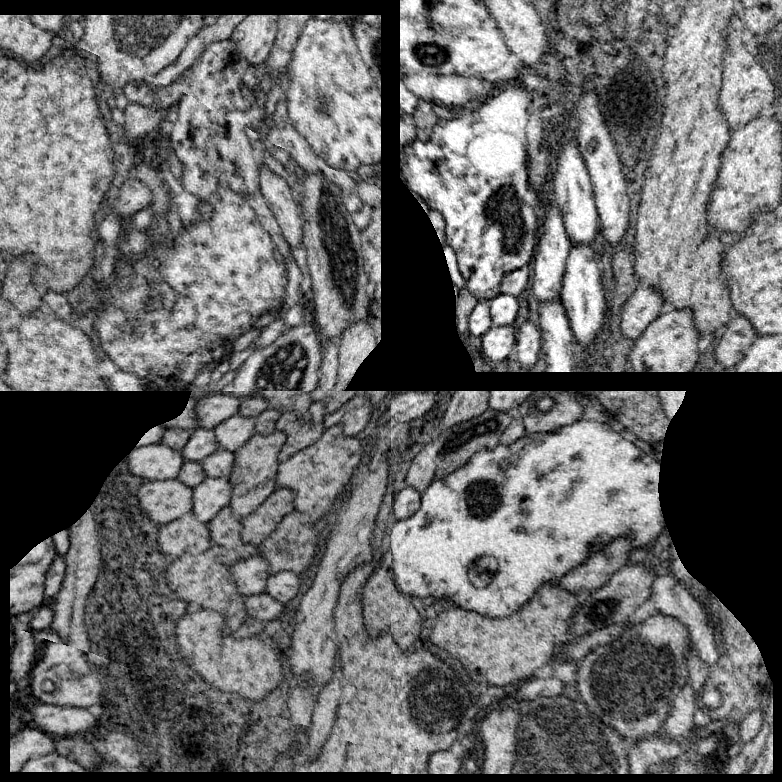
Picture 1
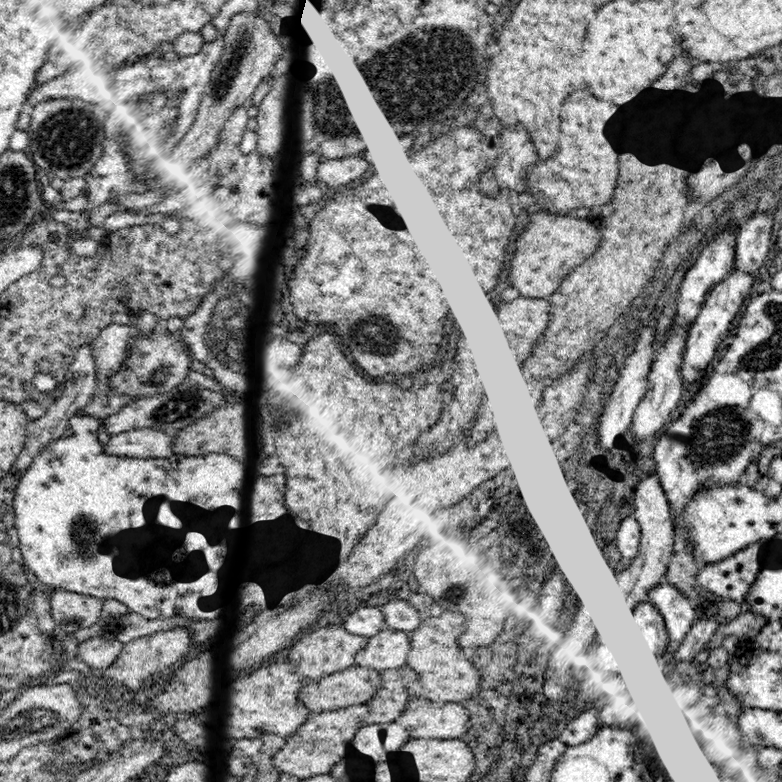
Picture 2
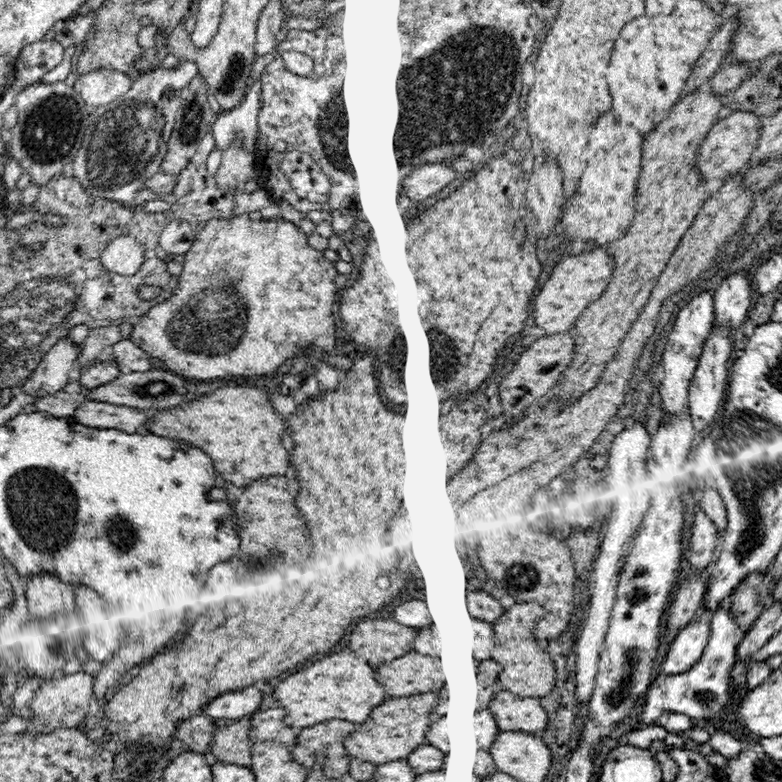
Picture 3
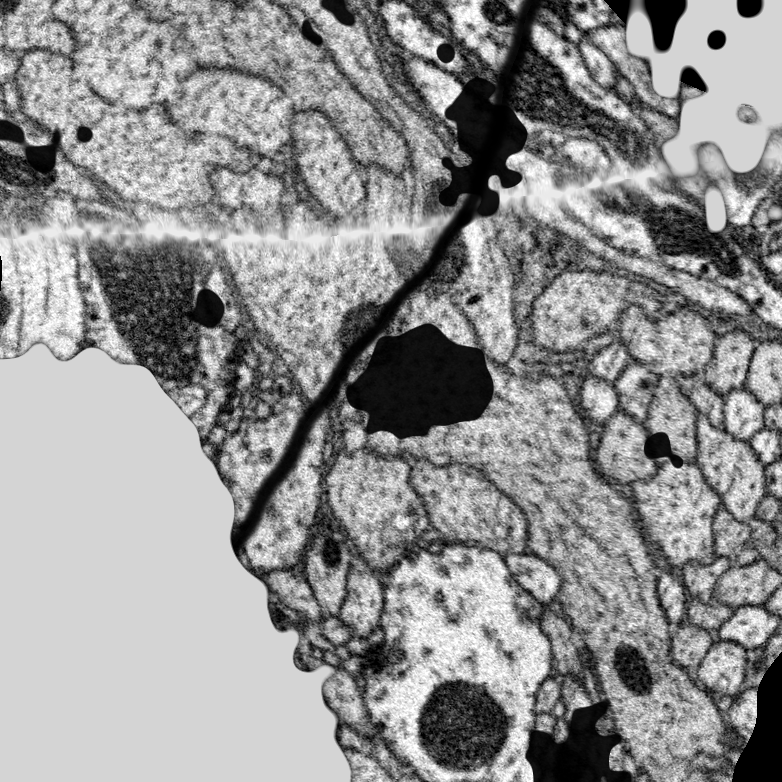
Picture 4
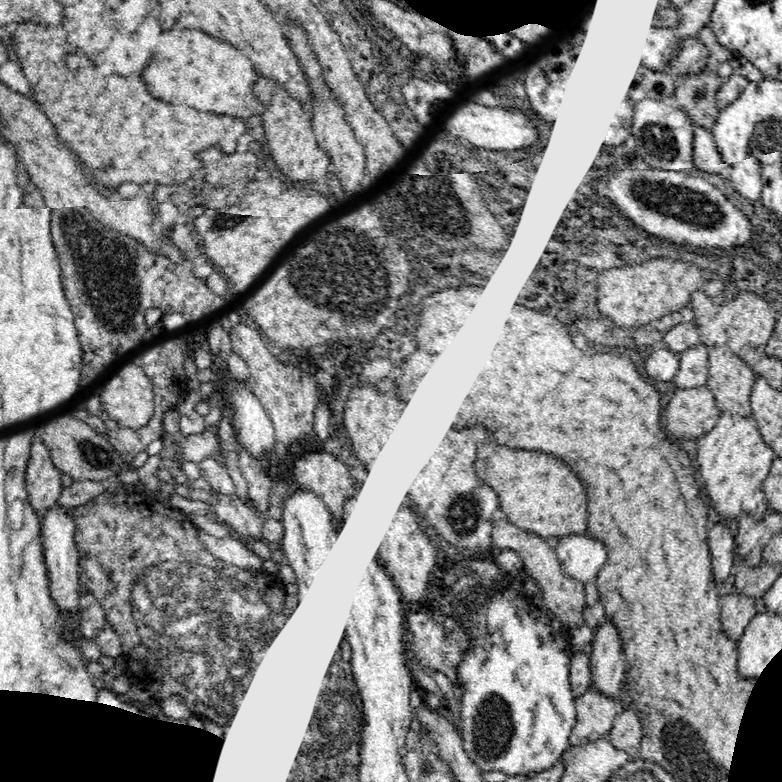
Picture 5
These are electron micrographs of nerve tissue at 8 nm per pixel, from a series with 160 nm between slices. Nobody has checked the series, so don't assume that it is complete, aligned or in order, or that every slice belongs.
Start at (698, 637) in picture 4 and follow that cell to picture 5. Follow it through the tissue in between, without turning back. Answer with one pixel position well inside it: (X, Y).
(737, 611)

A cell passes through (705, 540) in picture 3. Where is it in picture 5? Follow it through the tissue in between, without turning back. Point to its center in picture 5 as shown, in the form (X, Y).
(552, 85)

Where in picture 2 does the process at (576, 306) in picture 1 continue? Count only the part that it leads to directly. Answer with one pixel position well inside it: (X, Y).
(717, 261)

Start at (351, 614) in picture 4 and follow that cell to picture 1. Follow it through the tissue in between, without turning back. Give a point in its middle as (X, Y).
(592, 574)

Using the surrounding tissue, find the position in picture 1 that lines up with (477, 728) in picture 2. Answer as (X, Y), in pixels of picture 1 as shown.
(134, 547)

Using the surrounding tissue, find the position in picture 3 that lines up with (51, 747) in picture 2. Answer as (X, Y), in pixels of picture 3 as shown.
(43, 753)

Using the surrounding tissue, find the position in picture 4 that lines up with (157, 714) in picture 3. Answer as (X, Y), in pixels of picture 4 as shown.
(647, 695)

